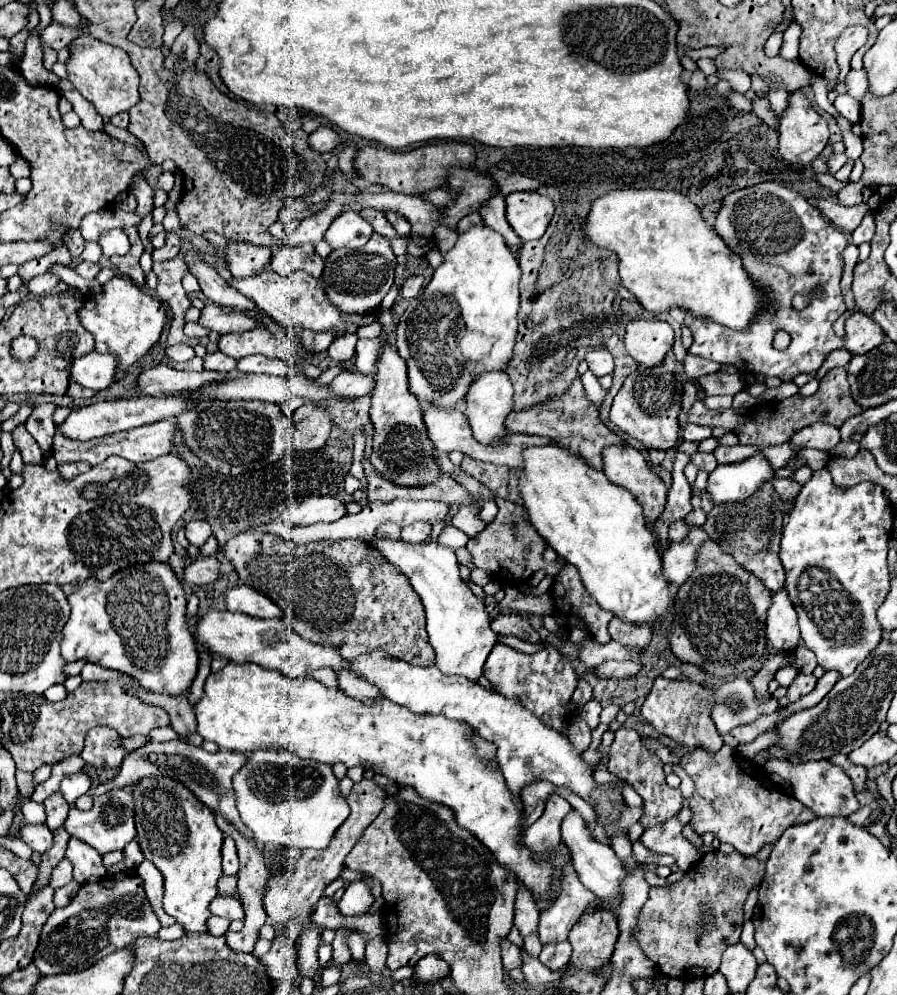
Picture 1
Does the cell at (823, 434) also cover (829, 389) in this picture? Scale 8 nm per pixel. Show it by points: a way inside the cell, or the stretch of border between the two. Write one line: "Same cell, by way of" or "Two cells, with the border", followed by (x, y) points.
Two cells, with the border (789, 442), (789, 439), (792, 439), (797, 431), (814, 425), (816, 422), (823, 422), (839, 429)

